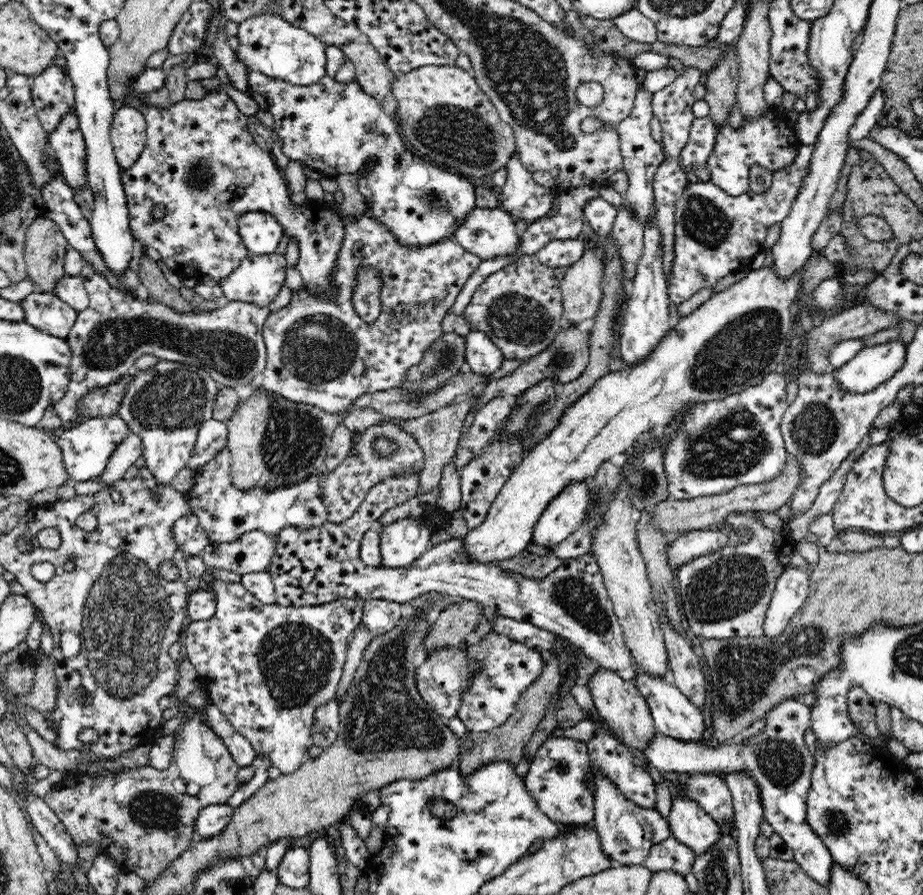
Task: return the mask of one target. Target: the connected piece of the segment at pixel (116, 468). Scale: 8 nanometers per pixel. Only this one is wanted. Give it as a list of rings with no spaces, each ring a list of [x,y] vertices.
[[[129,432],[124,442],[112,452],[104,472],[95,480],[114,483],[117,480],[124,479],[126,471],[142,454],[143,446],[140,436]]]

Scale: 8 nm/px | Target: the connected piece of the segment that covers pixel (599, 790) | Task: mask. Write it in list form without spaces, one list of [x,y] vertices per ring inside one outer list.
[[[602,771],[595,773],[593,782],[596,787],[593,791],[595,814],[592,825],[600,838],[603,853],[609,860],[626,866],[644,864],[648,853],[656,844],[661,844],[673,836],[670,823],[658,810],[641,808],[626,799],[618,787],[604,777]]]

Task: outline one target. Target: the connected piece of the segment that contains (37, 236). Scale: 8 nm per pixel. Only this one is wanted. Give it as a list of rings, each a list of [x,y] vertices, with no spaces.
[[[38,216],[28,227],[24,248],[27,278],[42,287],[44,293],[54,293],[56,282],[65,275],[63,267],[65,254],[70,249],[60,227],[50,217]]]

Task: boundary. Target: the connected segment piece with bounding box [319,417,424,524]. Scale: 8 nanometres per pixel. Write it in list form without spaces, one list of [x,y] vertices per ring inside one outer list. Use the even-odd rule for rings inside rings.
[[[389,418],[389,422],[377,426],[370,426],[365,432],[357,434],[354,437],[352,449],[348,456],[333,471],[322,471],[319,474],[319,483],[321,486],[322,500],[325,509],[328,511],[328,520],[340,524],[357,511],[360,503],[365,499],[365,494],[381,480],[394,475],[403,475],[412,471],[420,472],[424,464],[424,452],[416,439],[398,427],[400,419]],[[379,439],[388,439],[388,441],[397,444],[397,451],[394,451],[389,457],[378,455],[374,451],[374,442]]]

